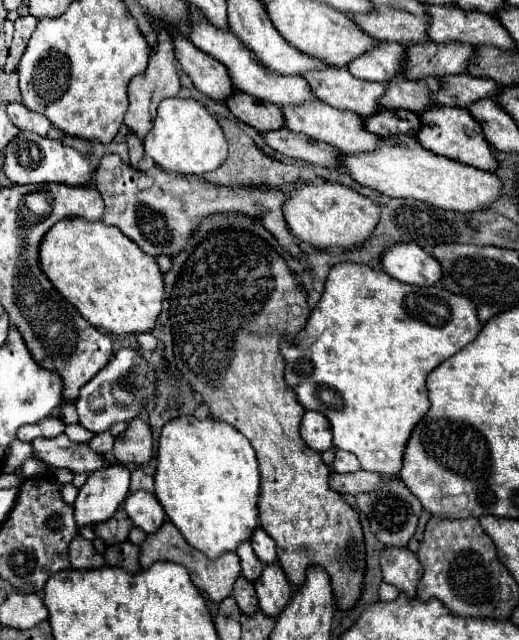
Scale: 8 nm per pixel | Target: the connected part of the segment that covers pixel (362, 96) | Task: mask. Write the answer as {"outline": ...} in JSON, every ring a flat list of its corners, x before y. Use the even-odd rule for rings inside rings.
{"outline":[[331,66,323,68,321,72,307,72,307,76,303,78,311,82,311,92,315,92,317,100,339,110,357,112,359,116,375,114,379,110,377,98,381,98,385,92,385,84,359,80,351,76,345,66]]}

